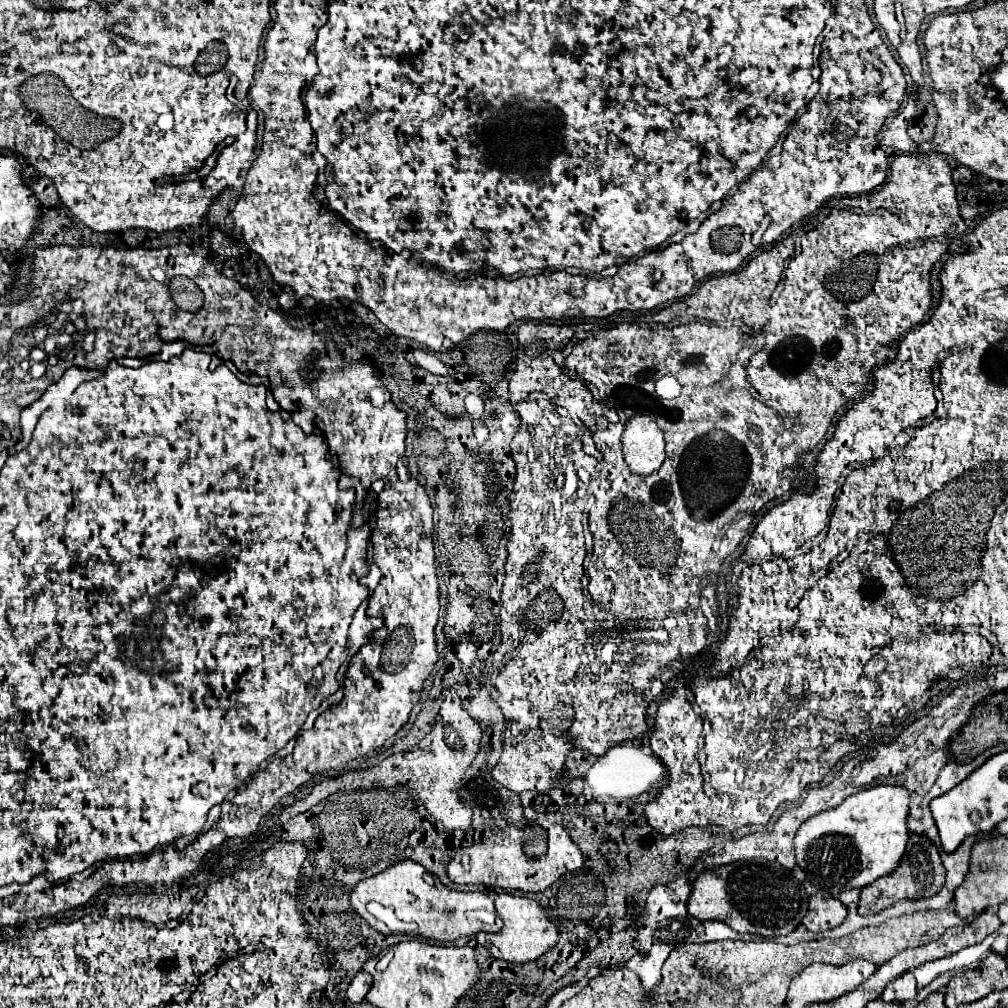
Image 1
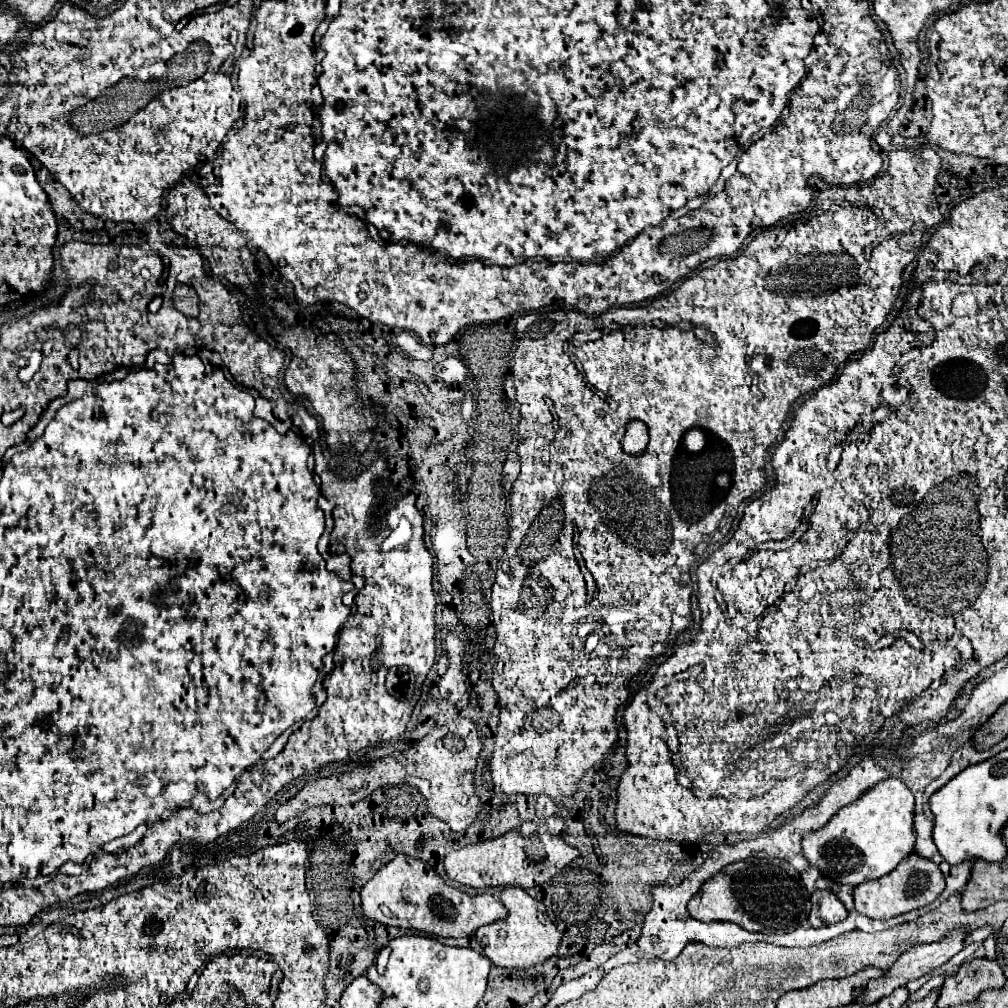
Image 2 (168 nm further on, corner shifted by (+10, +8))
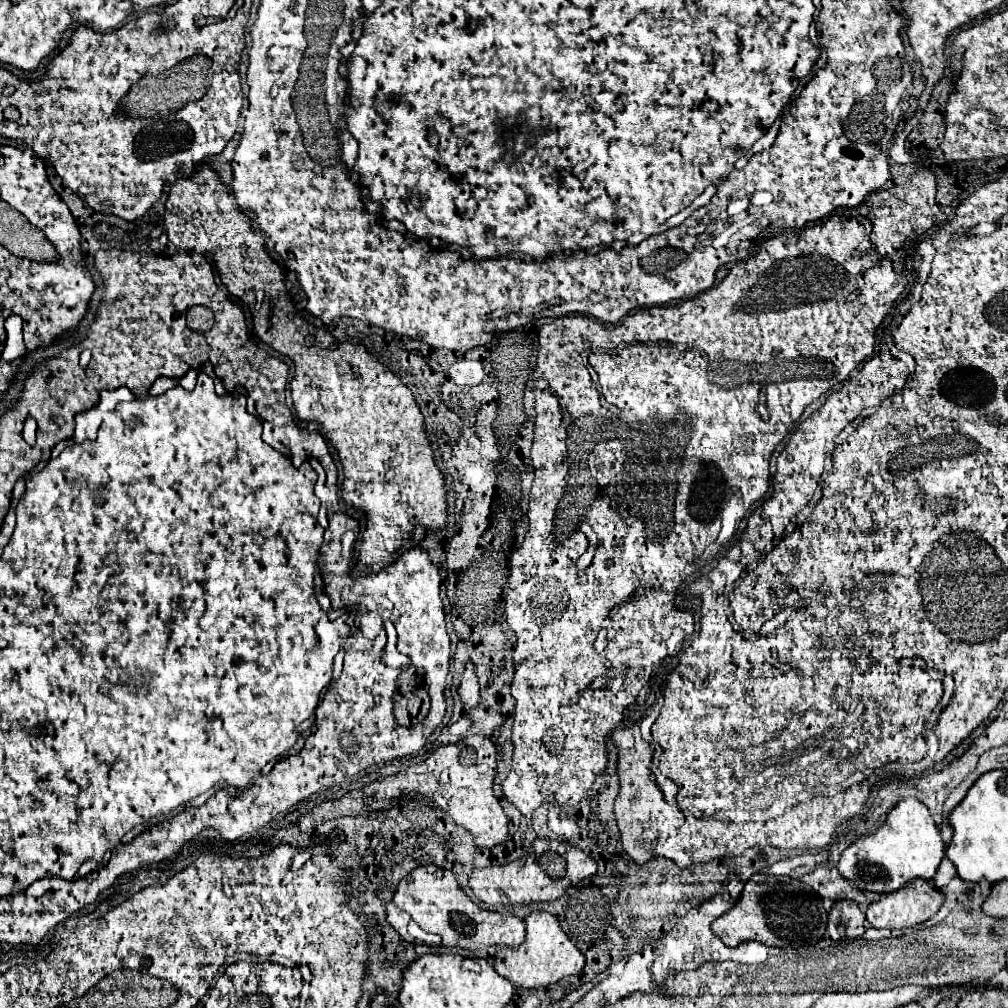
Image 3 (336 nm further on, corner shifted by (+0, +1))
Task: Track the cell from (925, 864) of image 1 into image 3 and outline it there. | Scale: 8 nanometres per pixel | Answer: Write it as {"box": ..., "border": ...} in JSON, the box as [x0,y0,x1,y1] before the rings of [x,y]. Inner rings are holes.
{"box":[866,879,946,929],"border":[[[914,879],[912,883],[906,883],[906,887],[900,887],[898,891],[880,895],[878,901],[870,903],[866,909],[866,919],[872,927],[876,929],[904,929],[904,927],[914,927],[926,919],[930,919],[940,905],[944,903],[946,895],[934,887],[932,881],[922,881],[922,879]]]}

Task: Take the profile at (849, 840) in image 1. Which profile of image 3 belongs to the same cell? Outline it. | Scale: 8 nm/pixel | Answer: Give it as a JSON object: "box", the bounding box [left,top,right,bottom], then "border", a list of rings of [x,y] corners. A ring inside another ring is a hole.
{"box":[838,797,946,893],"border":[[[908,797],[896,803],[896,807],[888,813],[880,829],[856,837],[856,841],[844,849],[844,853],[840,855],[838,869],[844,879],[854,881],[858,885],[864,883],[864,887],[858,889],[890,893],[916,877],[930,881],[940,865],[944,851],[946,845],[940,839],[940,831],[930,817],[930,811],[916,797]]]}

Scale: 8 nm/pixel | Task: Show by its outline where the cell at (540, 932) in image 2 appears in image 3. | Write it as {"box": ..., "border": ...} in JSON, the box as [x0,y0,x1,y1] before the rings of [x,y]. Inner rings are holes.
{"box":[494,911,584,987],"border":[[[530,911],[524,919],[526,923],[526,941],[518,947],[498,947],[494,957],[494,969],[516,987],[548,987],[558,983],[564,977],[576,975],[584,967],[584,955],[578,947],[568,939],[568,935],[560,929],[558,919],[548,911]]]}

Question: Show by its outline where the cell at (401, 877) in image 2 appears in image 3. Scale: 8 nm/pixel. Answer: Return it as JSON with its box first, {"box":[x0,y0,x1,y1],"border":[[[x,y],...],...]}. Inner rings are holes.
{"box":[386,865,524,951],"border":[[[436,865],[416,867],[400,881],[394,897],[386,903],[386,921],[407,943],[414,943],[416,939],[417,943],[414,944],[439,945],[442,941],[442,945],[448,947],[478,951],[488,945],[516,947],[524,939],[524,923],[520,917],[478,907],[464,895],[454,875]],[[408,921],[416,921],[418,924],[412,922],[408,926]]]}

